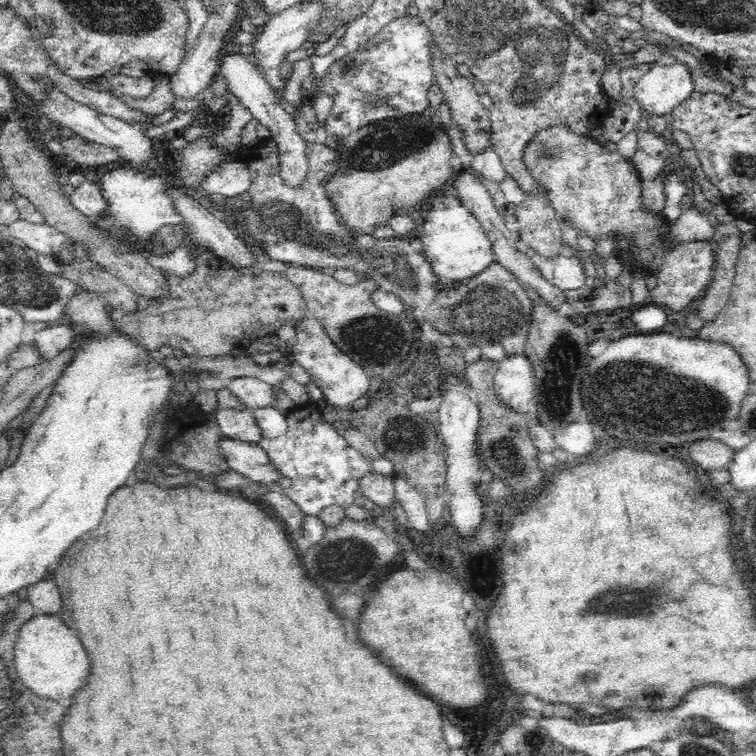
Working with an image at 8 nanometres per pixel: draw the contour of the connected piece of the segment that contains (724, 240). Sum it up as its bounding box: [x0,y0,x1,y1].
[697,220,745,320]

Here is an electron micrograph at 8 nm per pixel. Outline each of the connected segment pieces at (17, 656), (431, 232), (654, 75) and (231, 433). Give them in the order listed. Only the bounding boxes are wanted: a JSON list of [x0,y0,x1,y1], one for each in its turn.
[[12,613,88,700],[422,198,493,291],[635,60,694,116],[216,409,266,445]]

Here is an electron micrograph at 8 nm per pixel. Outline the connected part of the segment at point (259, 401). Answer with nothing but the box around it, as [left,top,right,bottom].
[227,377,278,409]

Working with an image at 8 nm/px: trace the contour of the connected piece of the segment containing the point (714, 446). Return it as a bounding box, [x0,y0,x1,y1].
[689,439,736,470]

